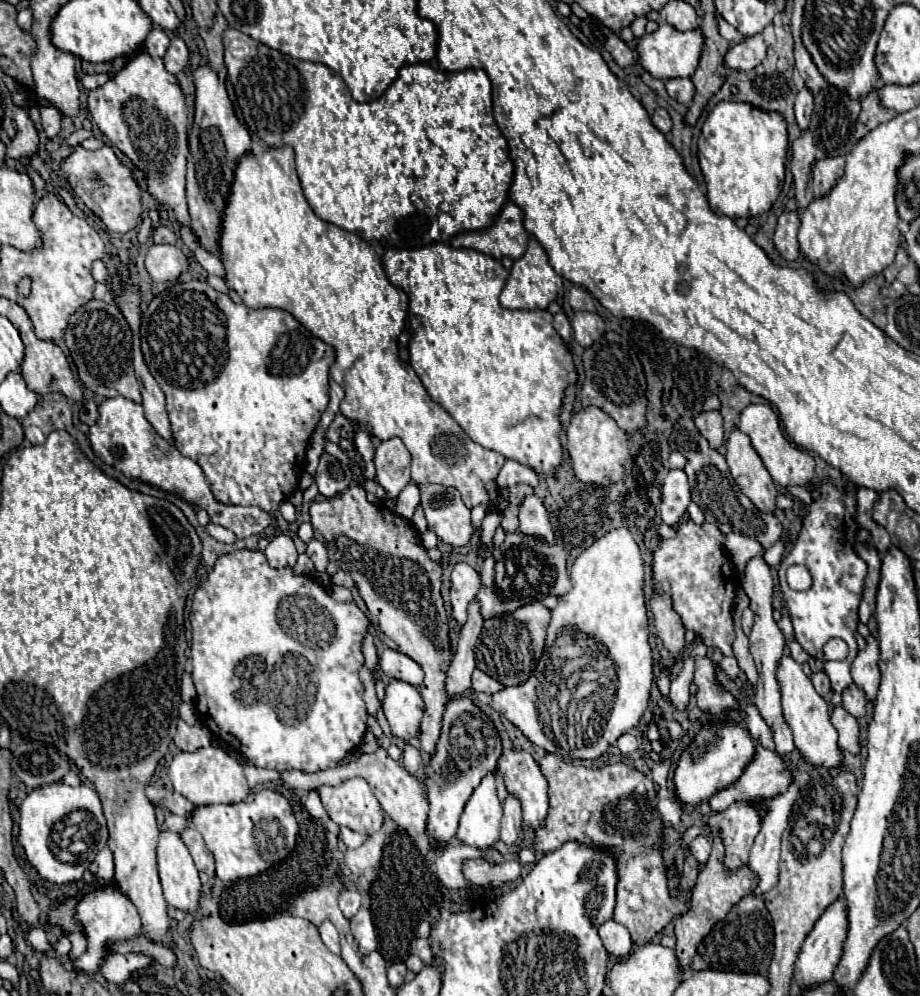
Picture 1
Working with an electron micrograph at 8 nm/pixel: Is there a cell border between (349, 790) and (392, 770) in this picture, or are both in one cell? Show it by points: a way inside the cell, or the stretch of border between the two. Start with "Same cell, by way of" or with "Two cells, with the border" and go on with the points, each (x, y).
Two cells, with the border (316, 790), (320, 785), (338, 786), (344, 783), (344, 781), (348, 781), (348, 779), (362, 777), (374, 790), (374, 795), (378, 798), (387, 817)

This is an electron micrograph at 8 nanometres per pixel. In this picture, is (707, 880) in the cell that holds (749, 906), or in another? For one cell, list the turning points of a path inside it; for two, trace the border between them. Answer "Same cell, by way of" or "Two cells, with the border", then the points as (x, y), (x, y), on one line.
Two cells, with the border (691, 964), (697, 955), (699, 944), (714, 928), (714, 925), (725, 919), (734, 905), (737, 905), (744, 897), (752, 894)

